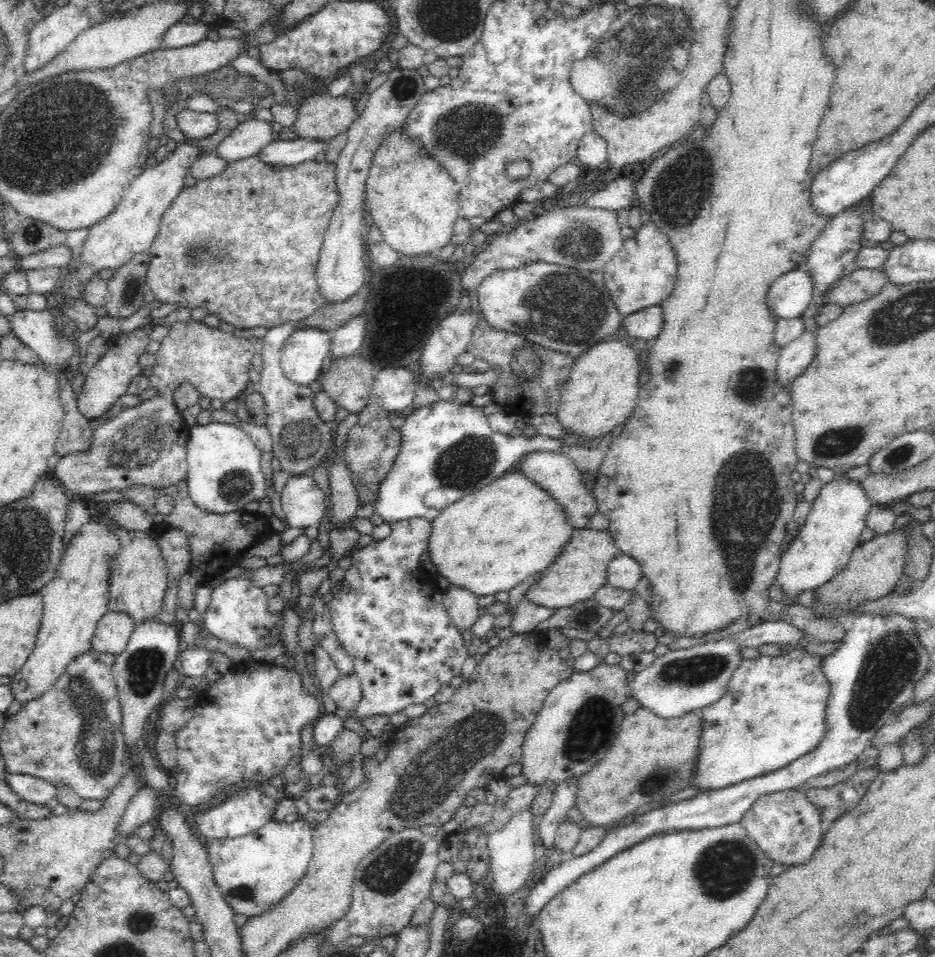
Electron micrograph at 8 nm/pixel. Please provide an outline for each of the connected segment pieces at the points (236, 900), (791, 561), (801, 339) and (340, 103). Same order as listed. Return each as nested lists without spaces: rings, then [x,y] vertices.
[[[277,816],[250,835],[204,842],[216,885],[236,915],[264,915],[298,885],[313,858],[312,832],[305,817],[285,822]]]
[[[842,478],[823,483],[805,523],[798,528],[798,535],[781,554],[775,583],[784,591],[786,602],[805,590],[816,590],[848,564],[854,549],[861,543],[860,534],[873,506],[858,481]]]
[[[804,331],[796,340],[780,350],[777,361],[777,382],[781,386],[791,383],[814,361],[816,355],[815,331]]]
[[[327,88],[316,91],[296,107],[297,115],[291,128],[297,137],[327,142],[332,136],[347,132],[356,120],[354,106],[354,99],[345,94],[334,97]]]

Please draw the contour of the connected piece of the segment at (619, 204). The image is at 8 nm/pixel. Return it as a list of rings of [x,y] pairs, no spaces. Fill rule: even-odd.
[[[618,178],[608,182],[608,186],[592,194],[590,198],[586,196],[583,205],[586,208],[598,207],[610,210],[630,209],[634,202],[634,184],[628,178]]]

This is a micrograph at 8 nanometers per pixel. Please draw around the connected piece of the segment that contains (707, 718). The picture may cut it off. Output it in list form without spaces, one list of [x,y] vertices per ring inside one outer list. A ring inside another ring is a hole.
[[[803,644],[793,646],[793,649],[790,651],[778,654],[777,656],[765,656],[761,654],[759,657],[742,659],[738,668],[735,668],[735,671],[732,673],[727,691],[718,700],[700,709],[702,732],[700,732],[700,740],[698,740],[699,756],[698,760],[696,760],[694,778],[692,778],[692,784],[690,784],[690,786],[698,786],[700,791],[723,789],[738,784],[743,780],[750,780],[784,768],[794,762],[794,760],[806,756],[808,752],[812,752],[812,750],[820,744],[820,740],[822,740],[824,734],[826,734],[826,721],[824,721],[824,718],[826,718],[826,702],[828,702],[830,687],[828,679],[826,679],[826,675],[824,675],[824,671],[822,671],[823,656],[813,656],[803,647]]]

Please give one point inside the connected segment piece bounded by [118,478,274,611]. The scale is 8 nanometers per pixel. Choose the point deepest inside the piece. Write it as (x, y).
(216, 541)

